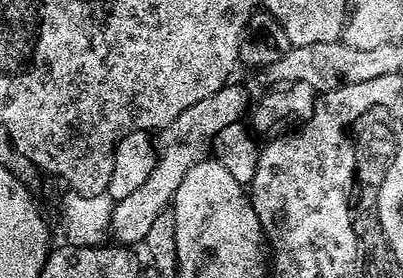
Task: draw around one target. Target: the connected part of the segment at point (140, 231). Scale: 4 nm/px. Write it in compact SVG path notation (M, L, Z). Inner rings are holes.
M226 85L218 89L218 93L190 105L190 109L182 109L182 113L174 117L174 121L155 132L156 160L154 167L150 169L150 175L146 177L146 181L142 181L142 185L138 185L138 189L134 189L134 193L113 202L110 235L111 238L116 238L113 240L117 244L143 244L158 213L170 207L178 185L182 183L182 177L193 164L199 163L209 154L214 137L218 137L218 133L222 133L226 125L234 125L245 118L250 107L248 95L242 88L232 86Z

